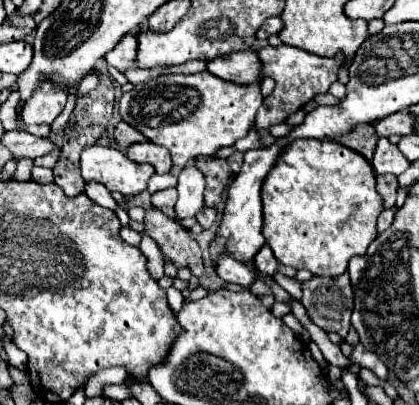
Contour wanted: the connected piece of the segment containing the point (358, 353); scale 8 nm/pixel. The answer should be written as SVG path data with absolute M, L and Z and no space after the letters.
M360 343L354 345L352 355L350 355L350 361L352 361L354 365L358 365L358 367L370 369L370 371L372 371L378 379L382 379L382 381L388 379L388 367L376 357L376 353L364 349L364 345L360 345Z

